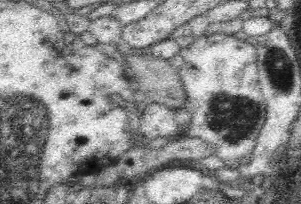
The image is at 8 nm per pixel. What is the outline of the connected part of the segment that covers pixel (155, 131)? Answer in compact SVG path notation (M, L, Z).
M147 102L140 116L139 130L146 138L167 136L173 138L181 133L172 109L158 102Z

